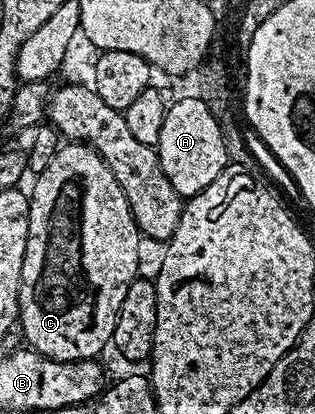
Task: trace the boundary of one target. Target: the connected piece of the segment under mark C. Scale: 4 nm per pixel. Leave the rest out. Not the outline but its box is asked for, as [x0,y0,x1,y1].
[19,142,143,362]

